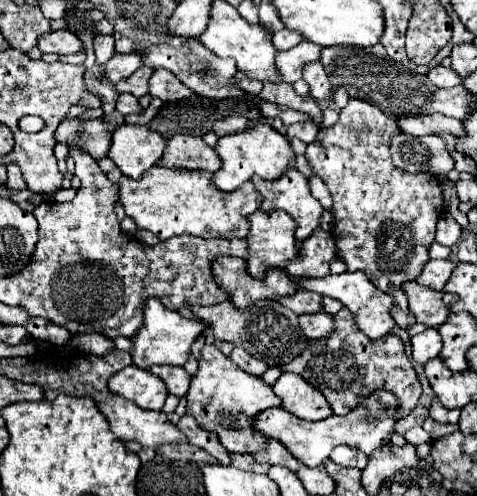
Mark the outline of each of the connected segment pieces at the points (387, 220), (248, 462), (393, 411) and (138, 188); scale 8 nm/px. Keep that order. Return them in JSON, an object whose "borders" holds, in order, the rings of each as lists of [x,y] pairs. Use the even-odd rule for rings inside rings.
{"borders":[[[[351,97],[347,107],[341,109],[339,121],[333,127],[319,129],[317,139],[307,147],[307,161],[323,183],[329,187],[333,197],[333,239],[337,245],[337,255],[345,261],[347,271],[363,271],[373,285],[395,299],[393,319],[399,327],[413,327],[413,315],[409,313],[407,297],[401,289],[405,281],[417,279],[423,265],[429,261],[429,247],[435,241],[435,225],[439,215],[445,211],[445,199],[441,193],[441,183],[427,173],[411,175],[397,169],[389,157],[389,141],[399,133],[395,117],[387,117],[381,109]]],[[[239,453],[231,455],[231,465],[237,469],[243,469],[243,471],[253,471],[253,473],[267,473],[267,469],[270,468],[268,463],[255,461],[253,455],[239,455]]],[[[391,391],[371,393],[369,397],[365,397],[365,401],[361,401],[361,405],[353,407],[353,411],[349,411],[345,417],[331,415],[325,421],[311,423],[311,421],[301,421],[299,417],[293,417],[285,409],[267,409],[259,413],[253,421],[253,427],[257,431],[281,441],[307,467],[317,467],[325,463],[329,453],[337,445],[349,445],[353,449],[359,449],[365,455],[371,455],[373,449],[379,449],[381,445],[391,443],[395,425],[397,425],[397,397],[393,397]]],[[[153,167],[143,173],[139,181],[121,177],[119,181],[119,201],[125,213],[135,219],[137,227],[153,231],[159,239],[169,239],[181,233],[195,237],[247,237],[249,235],[249,213],[259,209],[261,193],[253,189],[253,183],[243,183],[239,189],[225,193],[213,189],[213,175],[205,171],[189,169],[167,169]]]]}

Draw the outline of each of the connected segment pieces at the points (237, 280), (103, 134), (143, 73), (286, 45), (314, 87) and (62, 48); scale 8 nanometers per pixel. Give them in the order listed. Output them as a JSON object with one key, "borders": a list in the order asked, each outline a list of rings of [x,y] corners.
{"borders":[[[[217,257],[213,261],[215,281],[231,293],[237,309],[247,309],[259,299],[287,297],[297,291],[297,285],[283,269],[269,269],[265,279],[253,279],[247,273],[247,261],[239,257]]],[[[67,115],[55,129],[55,141],[85,149],[95,161],[101,161],[111,147],[111,125],[105,117],[81,121],[79,117]]],[[[141,67],[141,69],[137,69],[131,77],[127,77],[125,81],[119,81],[119,83],[115,85],[115,89],[117,89],[119,93],[131,93],[131,95],[135,95],[135,97],[143,97],[143,95],[149,93],[147,83],[149,83],[151,73],[153,73],[151,67]]],[[[281,29],[281,31],[273,33],[273,45],[279,51],[287,51],[287,49],[295,47],[299,41],[301,41],[301,35],[299,33],[293,33],[291,29]]],[[[309,63],[303,67],[303,79],[311,89],[311,97],[315,101],[323,101],[331,97],[331,85],[329,85],[329,77],[323,69],[321,63]]],[[[67,29],[51,31],[51,33],[43,35],[39,39],[37,47],[43,53],[57,53],[57,55],[69,55],[69,53],[83,53],[85,51],[83,41],[75,33],[71,33]]]]}

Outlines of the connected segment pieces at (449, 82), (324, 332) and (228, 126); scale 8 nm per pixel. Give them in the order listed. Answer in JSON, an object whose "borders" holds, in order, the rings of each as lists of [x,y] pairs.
{"borders":[[[[437,65],[437,67],[429,69],[427,77],[429,77],[429,81],[431,81],[433,85],[437,85],[437,87],[449,89],[449,87],[459,85],[459,77],[457,77],[457,73],[455,73],[451,67],[441,67],[441,65]]],[[[311,313],[311,315],[301,315],[299,317],[301,329],[309,339],[321,339],[333,333],[333,315],[329,313]]],[[[231,115],[231,117],[225,117],[225,119],[217,121],[215,127],[213,127],[213,131],[215,131],[219,137],[229,135],[229,133],[241,133],[241,131],[249,129],[247,123],[249,123],[249,119],[245,119],[245,117],[241,117],[241,115]]]]}

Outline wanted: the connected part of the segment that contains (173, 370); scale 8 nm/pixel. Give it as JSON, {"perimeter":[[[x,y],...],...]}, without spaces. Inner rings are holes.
{"perimeter":[[[153,365],[149,367],[149,371],[153,375],[157,375],[165,387],[169,389],[171,395],[177,395],[177,397],[183,397],[189,389],[189,375],[183,367],[171,367],[171,365]]]}

